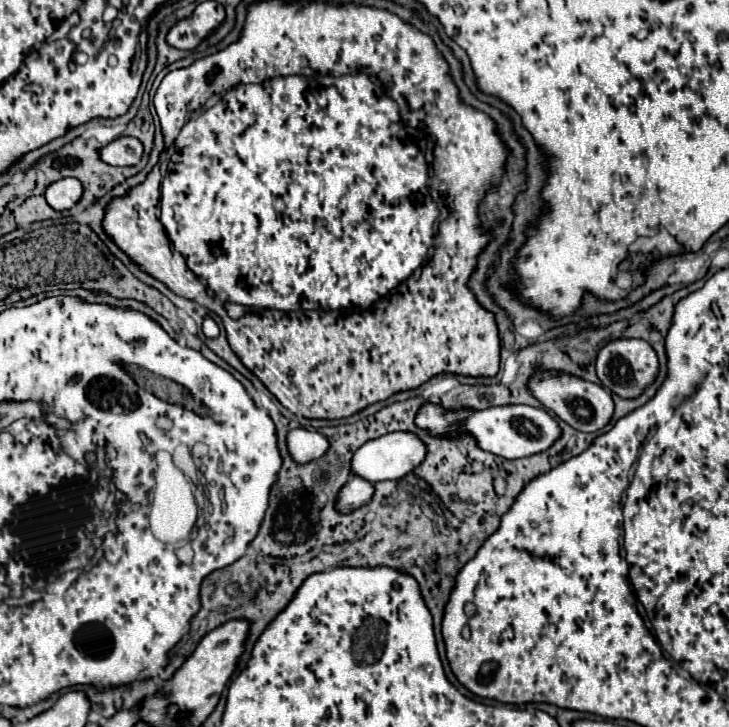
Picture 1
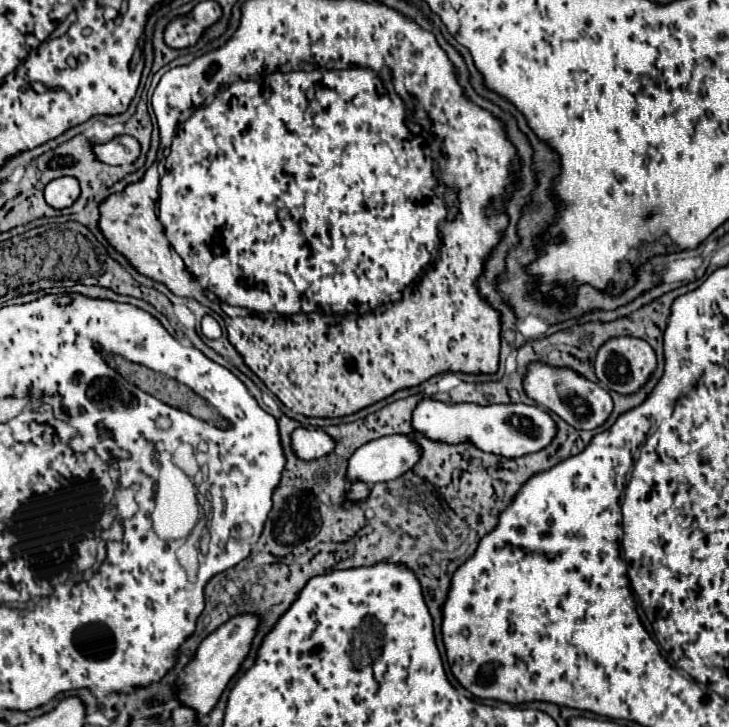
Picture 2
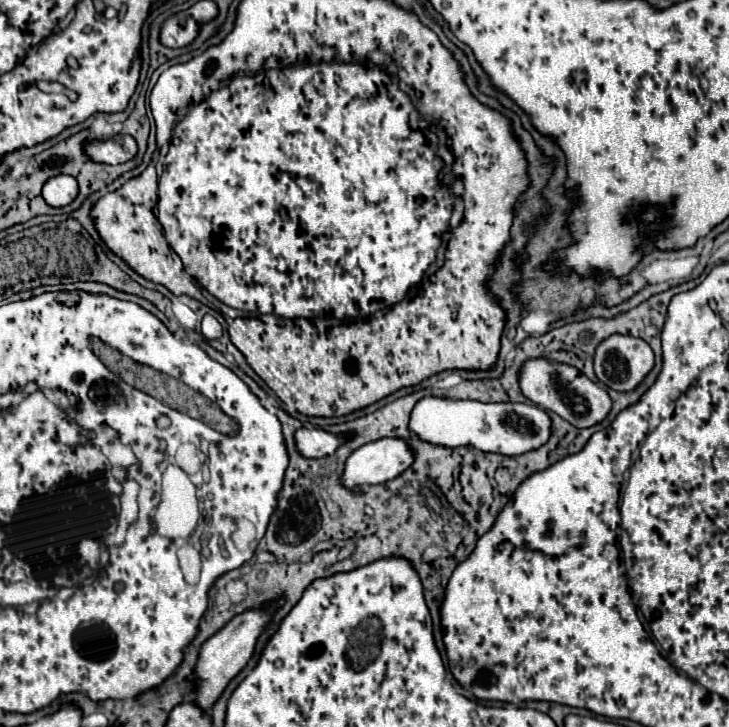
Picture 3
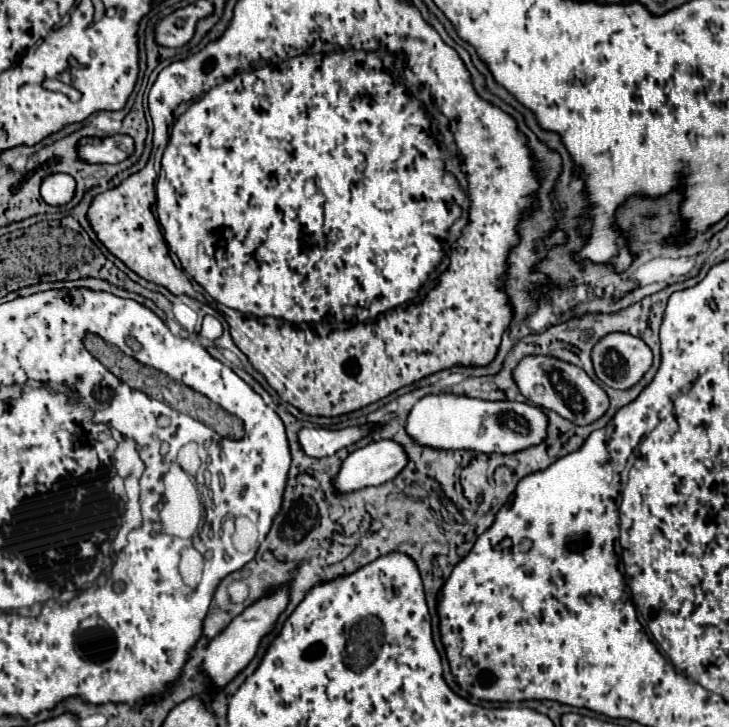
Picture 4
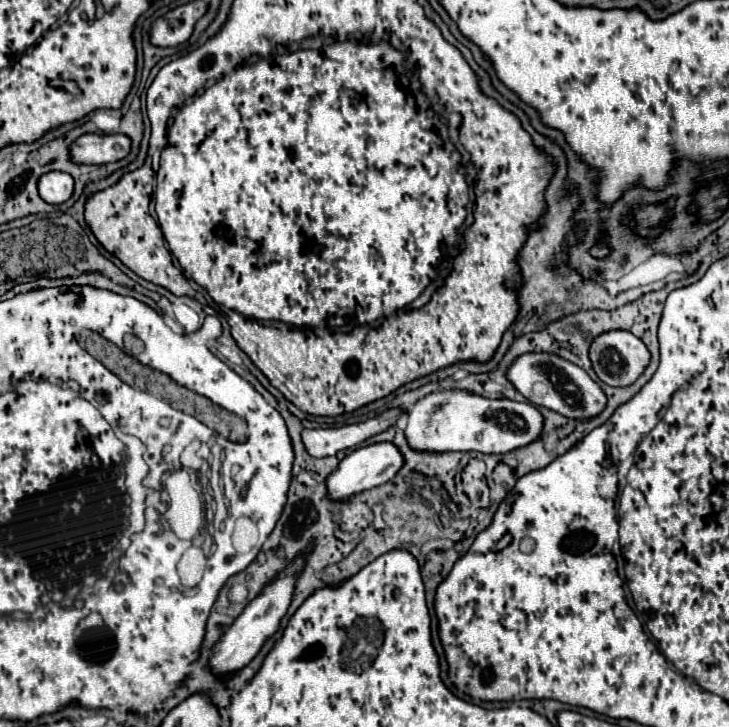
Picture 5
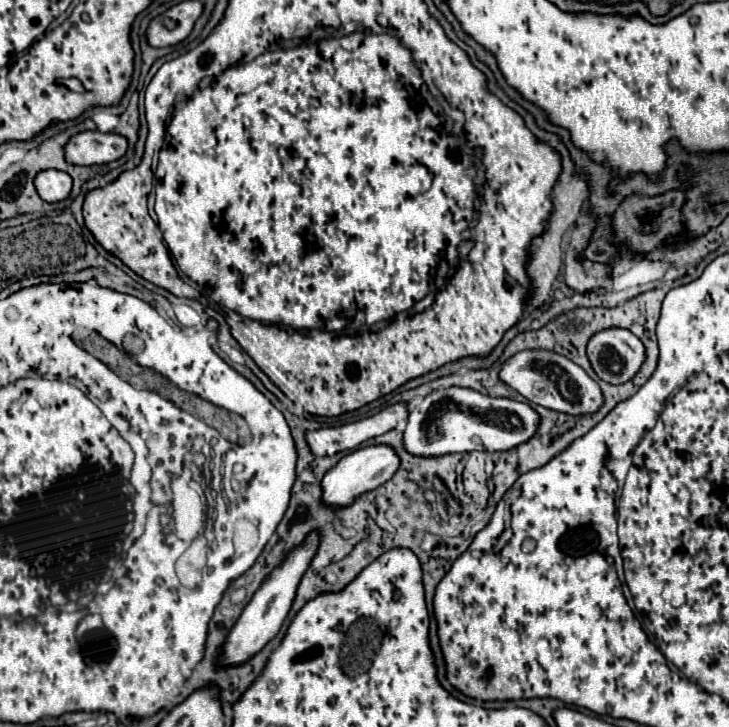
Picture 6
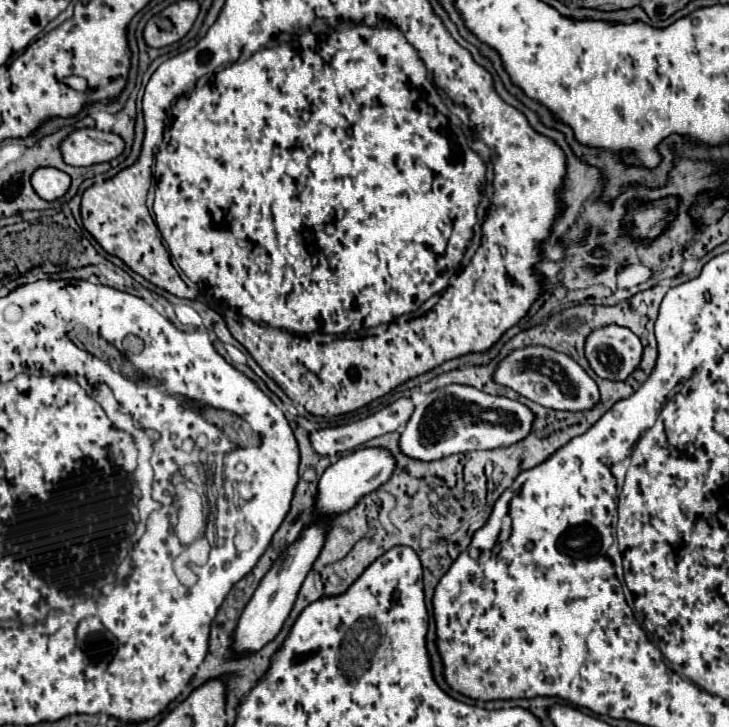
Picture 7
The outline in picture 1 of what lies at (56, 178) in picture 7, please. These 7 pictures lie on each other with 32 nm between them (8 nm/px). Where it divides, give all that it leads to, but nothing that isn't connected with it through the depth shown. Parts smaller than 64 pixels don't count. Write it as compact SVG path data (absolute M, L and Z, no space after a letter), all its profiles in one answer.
M62 178L54 184L48 186L46 190L46 202L62 212L62 210L70 210L84 194L84 188L80 188L80 180L76 178Z

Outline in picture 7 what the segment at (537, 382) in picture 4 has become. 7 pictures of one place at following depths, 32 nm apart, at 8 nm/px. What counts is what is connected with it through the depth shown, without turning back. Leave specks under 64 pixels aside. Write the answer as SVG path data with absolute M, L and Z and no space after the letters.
M530 346L522 350L514 350L506 356L494 374L494 380L502 386L512 388L514 392L522 394L524 398L552 410L568 410L568 412L584 412L592 410L600 404L600 390L598 384L566 354L544 346Z

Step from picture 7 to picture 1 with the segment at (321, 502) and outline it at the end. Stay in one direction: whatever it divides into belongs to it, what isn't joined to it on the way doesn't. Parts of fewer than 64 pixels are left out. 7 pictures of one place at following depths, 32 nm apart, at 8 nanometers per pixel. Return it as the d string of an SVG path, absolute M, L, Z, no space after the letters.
M390 432L376 440L366 442L362 448L356 450L352 458L352 474L362 476L368 482L382 482L382 480L398 480L412 472L412 468L420 466L424 462L424 456L428 454L426 444L414 434L414 432Z

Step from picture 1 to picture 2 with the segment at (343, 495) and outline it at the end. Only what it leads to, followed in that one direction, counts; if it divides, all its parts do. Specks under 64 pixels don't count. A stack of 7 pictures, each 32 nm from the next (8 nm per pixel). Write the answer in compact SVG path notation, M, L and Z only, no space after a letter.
M352 480L350 486L346 488L344 500L348 500L348 502L362 502L362 500L366 500L368 496L370 496L368 484L364 484L364 482L360 482L360 480Z

